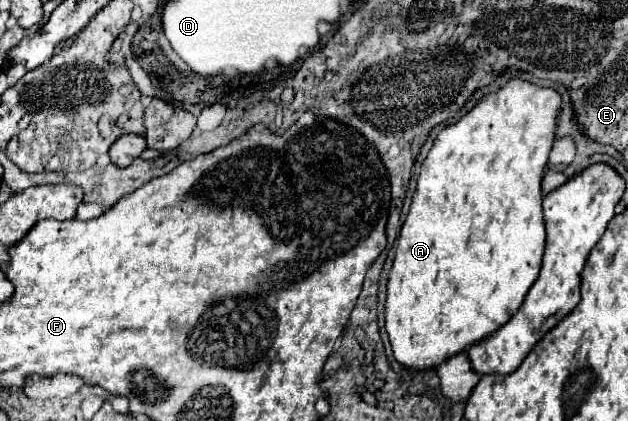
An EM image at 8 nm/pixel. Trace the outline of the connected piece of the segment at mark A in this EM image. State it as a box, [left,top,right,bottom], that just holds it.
[386,78,562,370]

